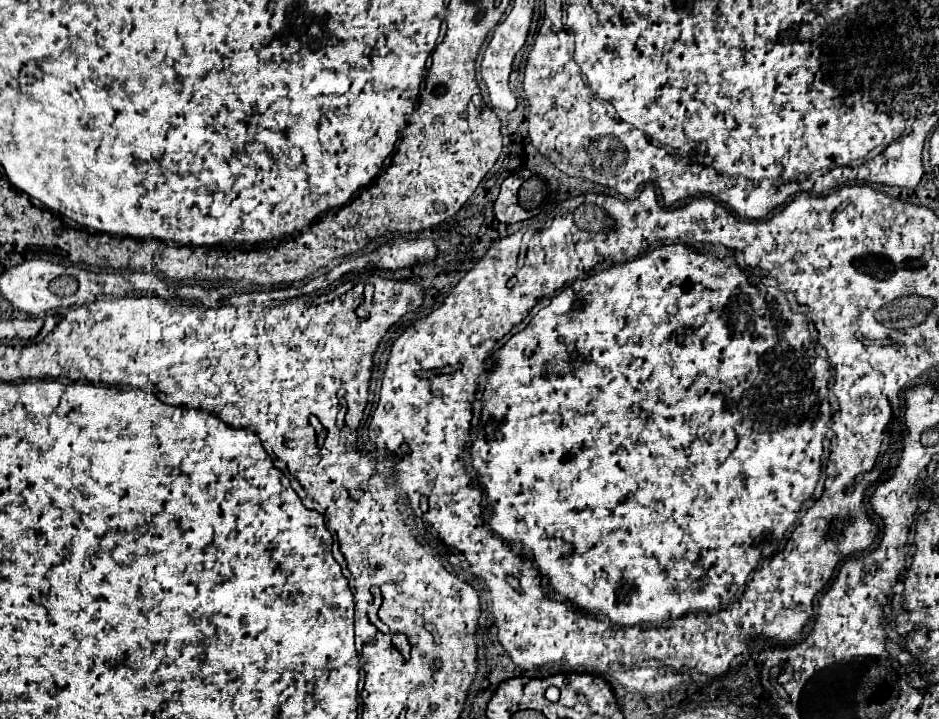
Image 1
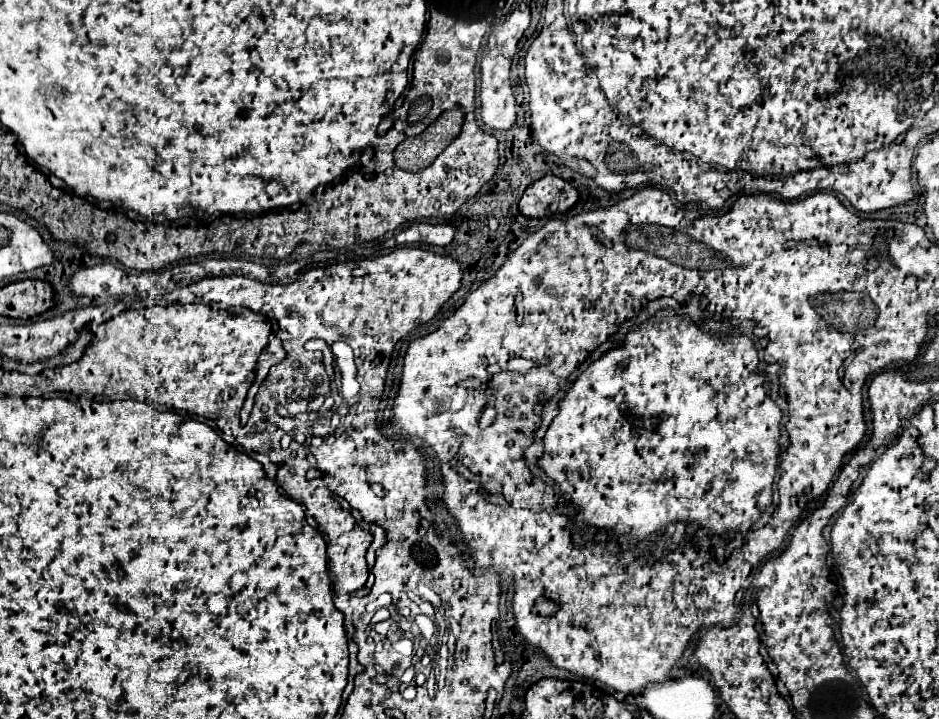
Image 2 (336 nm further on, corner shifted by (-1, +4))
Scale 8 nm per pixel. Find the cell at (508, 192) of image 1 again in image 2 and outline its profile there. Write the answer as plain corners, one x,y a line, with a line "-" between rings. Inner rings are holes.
543,176
523,192
519,212
527,218
543,218
567,212
577,202
577,190
557,176

